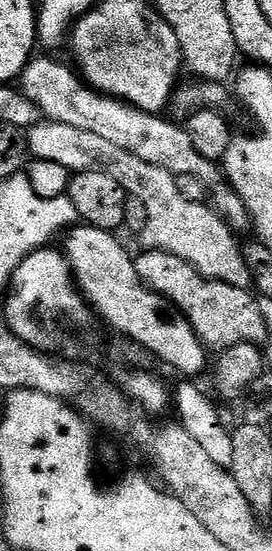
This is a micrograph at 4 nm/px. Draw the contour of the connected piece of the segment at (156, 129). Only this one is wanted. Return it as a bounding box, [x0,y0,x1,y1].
[19,58,223,188]

